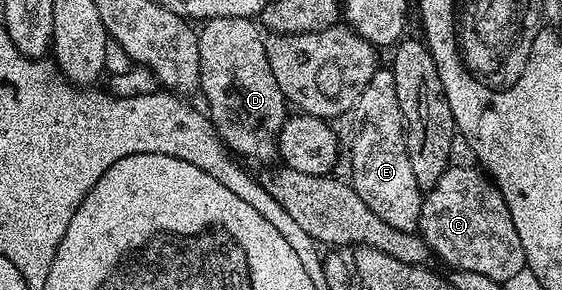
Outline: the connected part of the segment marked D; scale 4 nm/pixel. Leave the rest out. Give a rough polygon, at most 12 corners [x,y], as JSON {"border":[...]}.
{"border":[[260,25],[198,33],[199,88],[236,157],[274,161],[289,105]]}

